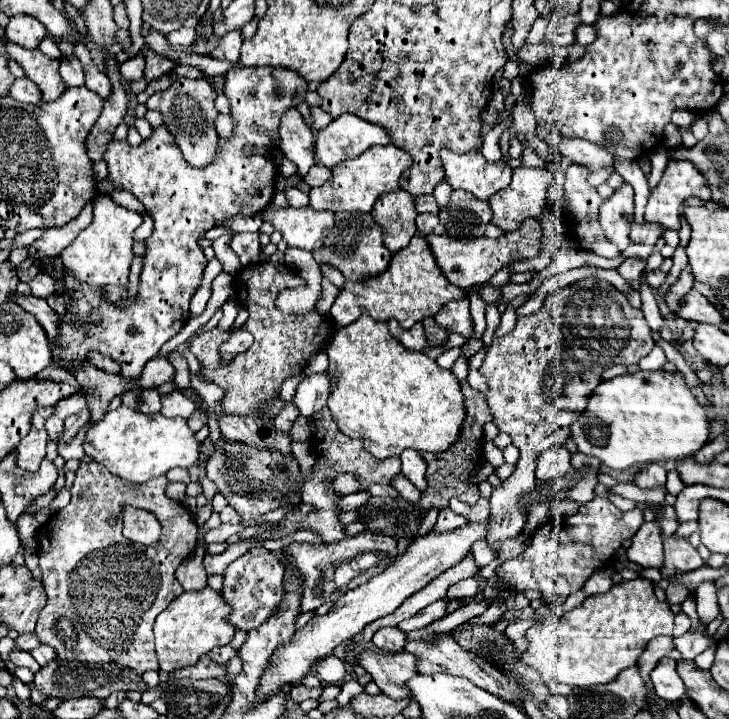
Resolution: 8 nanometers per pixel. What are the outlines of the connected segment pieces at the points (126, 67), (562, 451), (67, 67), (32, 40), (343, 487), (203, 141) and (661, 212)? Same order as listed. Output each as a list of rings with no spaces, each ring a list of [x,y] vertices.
[[[137,54],[133,60],[127,60],[127,62],[121,64],[121,76],[127,82],[141,80],[143,78],[143,68],[145,68],[145,56],[143,54]]]
[[[557,444],[545,452],[541,452],[537,460],[537,480],[553,480],[571,470],[571,454],[563,444]]]
[[[63,58],[61,62],[61,78],[67,86],[83,86],[85,84],[85,74],[83,74],[83,64],[77,58]]]
[[[13,16],[5,28],[7,42],[19,44],[23,48],[37,48],[45,36],[45,26],[31,16]]]
[[[337,476],[337,480],[333,482],[333,488],[337,488],[339,494],[351,494],[357,492],[357,478],[355,476]]]
[[[173,76],[171,80],[173,80],[171,88],[153,94],[147,100],[147,108],[161,110],[163,124],[175,134],[185,160],[195,168],[203,168],[205,164],[209,164],[209,160],[213,160],[219,144],[219,136],[213,128],[213,122],[219,116],[215,110],[217,92],[207,80],[189,80],[183,76]]]
[[[669,162],[659,186],[651,192],[647,208],[645,208],[644,218],[647,222],[659,222],[663,228],[678,231],[681,227],[679,208],[689,198],[689,196],[697,196],[701,200],[711,200],[711,190],[709,190],[709,182],[699,174],[697,168],[693,168],[693,164],[685,162]]]

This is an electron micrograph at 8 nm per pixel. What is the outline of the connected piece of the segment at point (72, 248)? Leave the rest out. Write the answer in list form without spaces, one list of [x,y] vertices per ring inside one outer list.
[[[103,196],[95,200],[93,206],[93,222],[77,234],[77,238],[61,252],[61,260],[65,266],[65,280],[71,286],[79,282],[107,286],[107,284],[127,284],[129,266],[133,260],[133,232],[143,224],[143,216],[139,212],[127,210],[115,204],[111,198]]]

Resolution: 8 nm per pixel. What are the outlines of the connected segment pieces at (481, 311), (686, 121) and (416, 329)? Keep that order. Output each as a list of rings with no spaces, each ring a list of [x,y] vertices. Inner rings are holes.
[[[471,292],[469,294],[469,302],[471,302],[471,316],[473,316],[473,324],[475,324],[475,334],[473,334],[473,338],[477,338],[477,340],[481,340],[481,336],[483,336],[483,332],[485,332],[485,302],[483,302],[483,298],[477,294],[477,292]]]
[[[677,110],[677,112],[673,112],[673,120],[671,122],[675,126],[679,126],[679,128],[689,128],[693,118],[695,118],[695,112],[691,112],[691,110]]]
[[[389,320],[389,326],[391,326],[391,334],[393,338],[397,338],[405,348],[409,350],[421,350],[421,348],[427,348],[427,338],[425,338],[425,330],[423,330],[423,324],[415,324],[413,328],[405,330],[397,324],[397,320]]]

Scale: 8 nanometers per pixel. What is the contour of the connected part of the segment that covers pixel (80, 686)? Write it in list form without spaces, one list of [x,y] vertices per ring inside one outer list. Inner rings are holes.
[[[53,660],[49,664],[45,664],[37,674],[35,674],[35,680],[33,680],[35,688],[39,688],[41,692],[49,694],[49,696],[59,696],[59,698],[77,698],[77,696],[97,696],[97,698],[107,698],[111,696],[113,692],[127,692],[127,690],[139,690],[141,694],[147,692],[147,690],[155,690],[155,688],[149,688],[143,678],[139,674],[133,674],[129,670],[121,670],[119,664],[83,664],[83,662],[77,662],[77,660]]]

